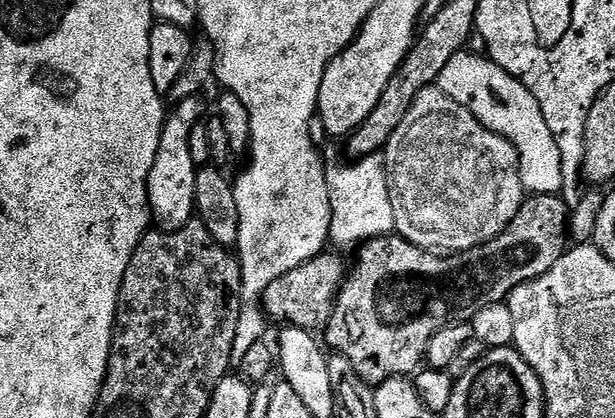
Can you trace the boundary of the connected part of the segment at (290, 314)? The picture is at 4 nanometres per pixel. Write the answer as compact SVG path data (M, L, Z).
M325 250L320 255L302 262L302 266L294 266L294 270L282 274L282 278L270 282L266 286L262 307L269 321L277 325L290 328L301 328L304 332L313 334L327 329L332 317L332 308L336 305L336 296L340 293L340 287L344 285L346 264L335 251Z

